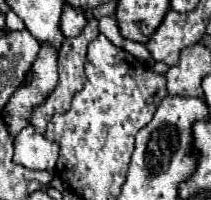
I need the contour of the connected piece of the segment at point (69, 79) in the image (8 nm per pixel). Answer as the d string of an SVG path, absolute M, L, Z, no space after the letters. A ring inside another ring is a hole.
M88 19L84 31L78 35L78 37L68 37L64 39L62 47L60 47L60 55L58 55L58 83L54 87L54 91L40 103L32 109L32 115L30 115L30 123L34 129L38 129L38 133L44 133L50 117L54 113L66 113L66 109L70 109L70 101L74 97L76 91L82 89L84 81L86 81L86 75L84 75L84 61L86 61L86 49L90 45L90 41L94 41L98 37L98 19Z

